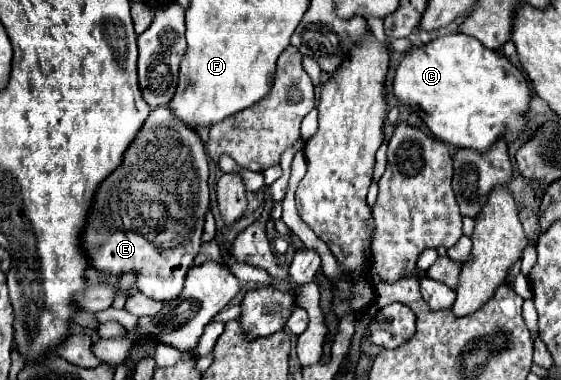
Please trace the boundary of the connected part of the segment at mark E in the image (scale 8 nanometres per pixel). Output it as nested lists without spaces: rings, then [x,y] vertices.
[[[170,107],[152,109],[136,141],[126,149],[124,161],[116,173],[108,175],[96,189],[92,209],[88,211],[88,225],[84,225],[82,245],[88,253],[88,265],[100,273],[136,275],[136,291],[154,301],[172,301],[184,287],[184,277],[192,267],[194,257],[202,245],[204,217],[208,211],[208,159],[200,135],[182,123]]]

